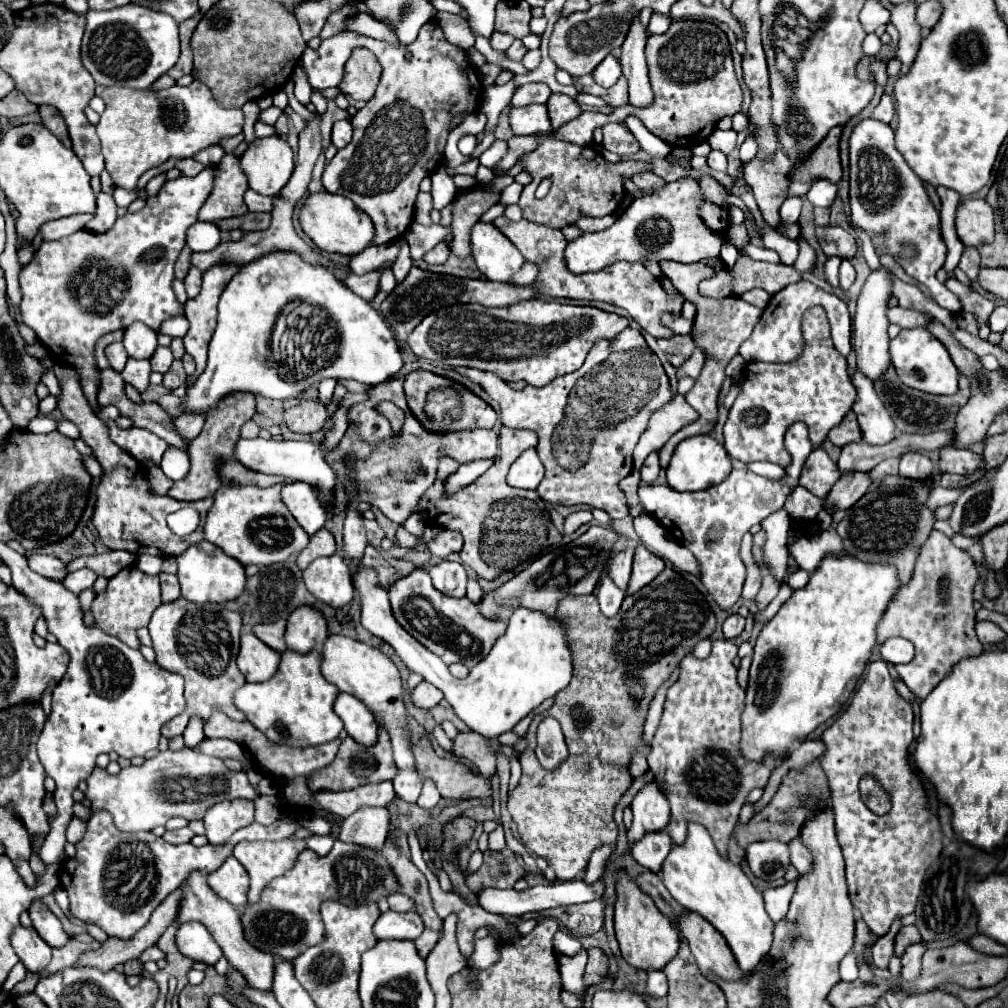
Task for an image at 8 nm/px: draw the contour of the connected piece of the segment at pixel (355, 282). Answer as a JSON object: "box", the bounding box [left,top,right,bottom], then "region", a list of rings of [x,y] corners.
{"box":[344,270,386,300],"region":[[[374,270],[374,272],[368,272],[368,274],[364,274],[364,276],[350,274],[350,276],[344,280],[344,284],[348,284],[350,290],[358,292],[362,298],[368,298],[368,300],[370,300],[370,298],[376,294],[376,290],[378,290],[378,280],[382,278],[384,272],[386,272],[386,270]]]}

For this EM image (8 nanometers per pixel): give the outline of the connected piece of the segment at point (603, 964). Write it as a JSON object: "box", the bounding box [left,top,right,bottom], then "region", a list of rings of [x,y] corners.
{"box":[584,948,608,986],"region":[[[590,948],[588,950],[588,964],[586,964],[586,974],[584,974],[584,982],[586,986],[592,986],[596,982],[600,982],[608,972],[608,958],[600,948]]]}

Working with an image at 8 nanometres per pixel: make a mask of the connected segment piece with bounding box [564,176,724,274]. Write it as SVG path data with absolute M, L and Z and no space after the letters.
M690 176L668 183L656 196L644 196L634 200L618 220L602 232L584 232L576 240L570 240L564 250L566 268L572 274L598 272L618 260L642 262L644 258L668 258L676 262L698 262L708 256L718 256L724 244L722 234L712 232L700 218L702 190Z

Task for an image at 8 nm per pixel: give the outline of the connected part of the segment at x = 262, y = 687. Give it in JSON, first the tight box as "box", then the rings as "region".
{"box":[234,650,344,748],"region":[[[286,650],[282,654],[278,672],[266,682],[244,684],[244,688],[240,688],[234,694],[234,702],[242,712],[246,712],[248,722],[252,722],[276,744],[292,748],[326,744],[338,738],[338,734],[344,730],[344,724],[340,716],[334,712],[334,702],[340,690],[322,676],[320,666],[322,666],[320,652],[298,654]]]}

